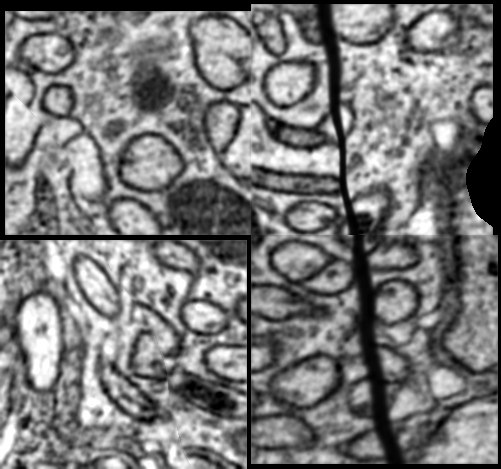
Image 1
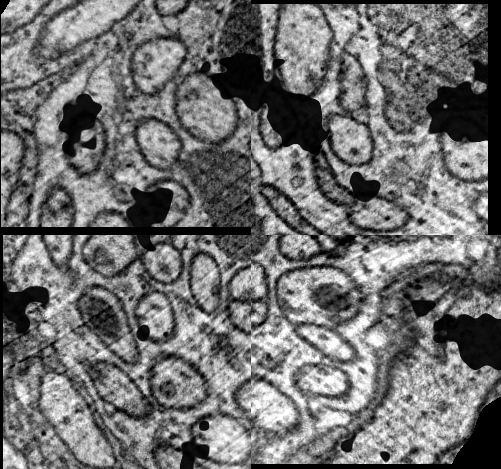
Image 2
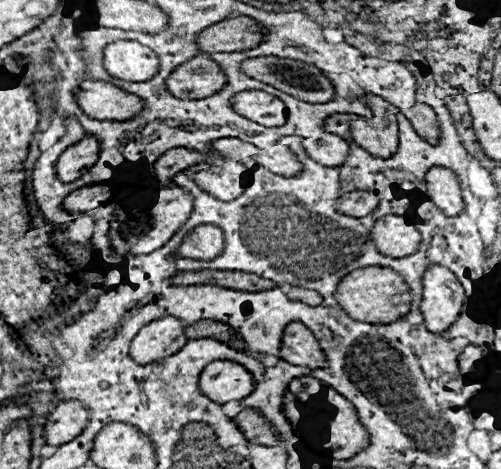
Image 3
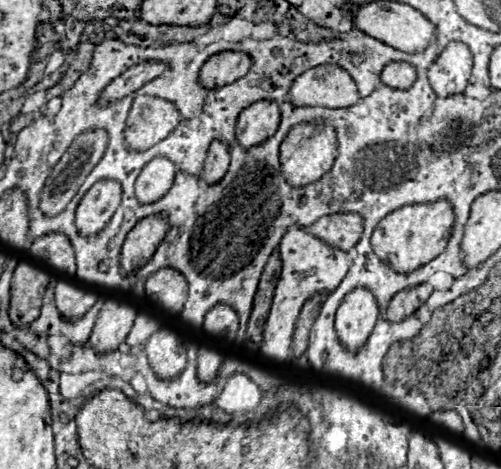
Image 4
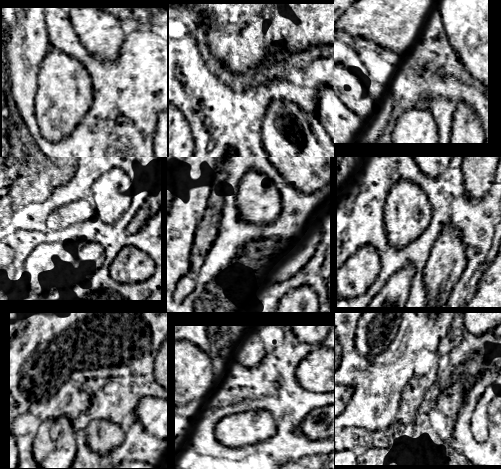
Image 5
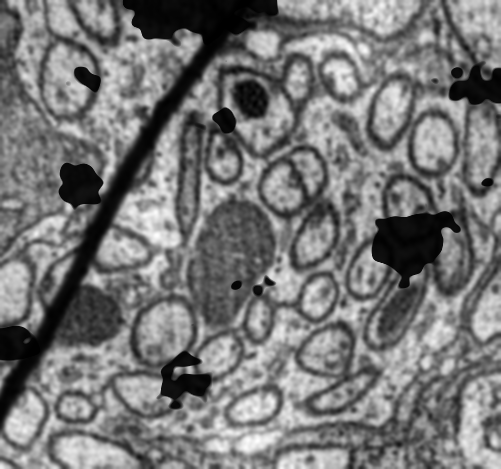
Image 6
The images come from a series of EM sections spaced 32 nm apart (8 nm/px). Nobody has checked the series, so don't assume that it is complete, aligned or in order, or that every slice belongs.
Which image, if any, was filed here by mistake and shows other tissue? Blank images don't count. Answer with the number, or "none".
none

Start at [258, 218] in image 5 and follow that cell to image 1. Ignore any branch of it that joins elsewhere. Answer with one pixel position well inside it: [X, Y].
[311, 218]

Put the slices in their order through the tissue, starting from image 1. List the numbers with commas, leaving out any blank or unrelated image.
1, 4, 6, 3, 2, 5

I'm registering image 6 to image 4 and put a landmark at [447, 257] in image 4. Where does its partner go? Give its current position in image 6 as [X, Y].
[50, 258]

